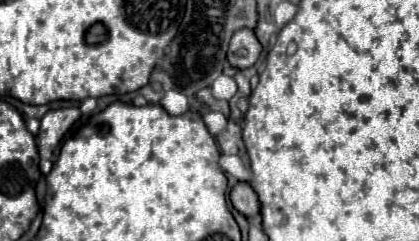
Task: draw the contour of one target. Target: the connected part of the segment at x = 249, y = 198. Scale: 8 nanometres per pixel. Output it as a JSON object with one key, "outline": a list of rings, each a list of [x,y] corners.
{"outline":[[[238,182],[238,184],[232,188],[230,200],[232,200],[234,208],[236,208],[240,214],[244,214],[246,218],[258,214],[258,210],[260,210],[258,196],[256,196],[256,192],[250,188],[250,184],[246,184],[246,182]]]}

